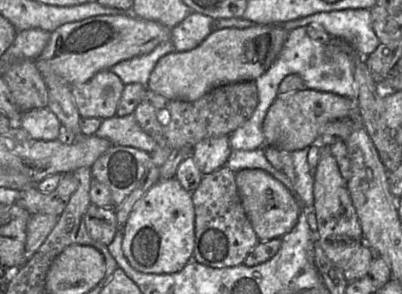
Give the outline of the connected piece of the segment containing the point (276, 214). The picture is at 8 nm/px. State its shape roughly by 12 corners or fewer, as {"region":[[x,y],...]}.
{"region":[[259,169],[235,180],[259,241],[293,229],[302,205]]}

